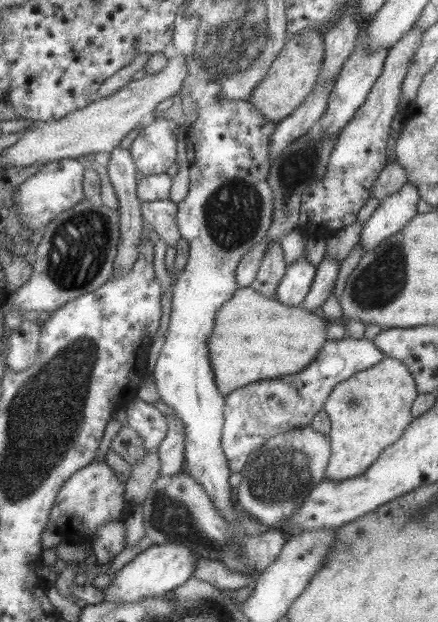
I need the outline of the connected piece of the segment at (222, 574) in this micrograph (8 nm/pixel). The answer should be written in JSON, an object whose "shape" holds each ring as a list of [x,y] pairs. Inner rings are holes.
{"shape":[[[197,556],[194,559],[194,573],[192,576],[210,583],[219,590],[235,591],[239,587],[245,587],[254,583],[258,574],[258,572],[247,575],[231,573],[225,569],[225,566],[220,561]]]}

